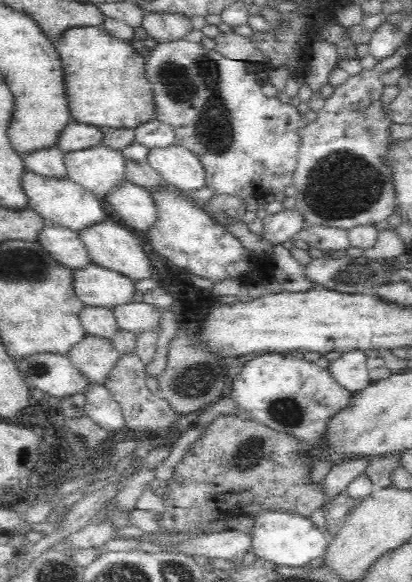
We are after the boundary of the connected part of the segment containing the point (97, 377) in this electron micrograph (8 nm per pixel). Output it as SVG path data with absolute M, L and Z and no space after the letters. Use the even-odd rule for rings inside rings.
M88 335L71 352L72 365L89 381L90 386L106 386L112 380L112 372L121 360L121 355L111 340Z

